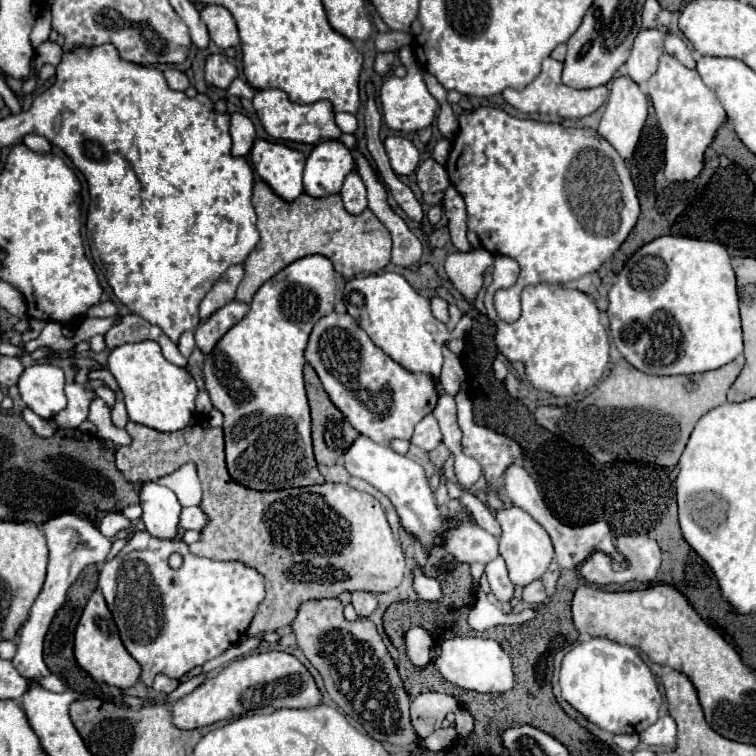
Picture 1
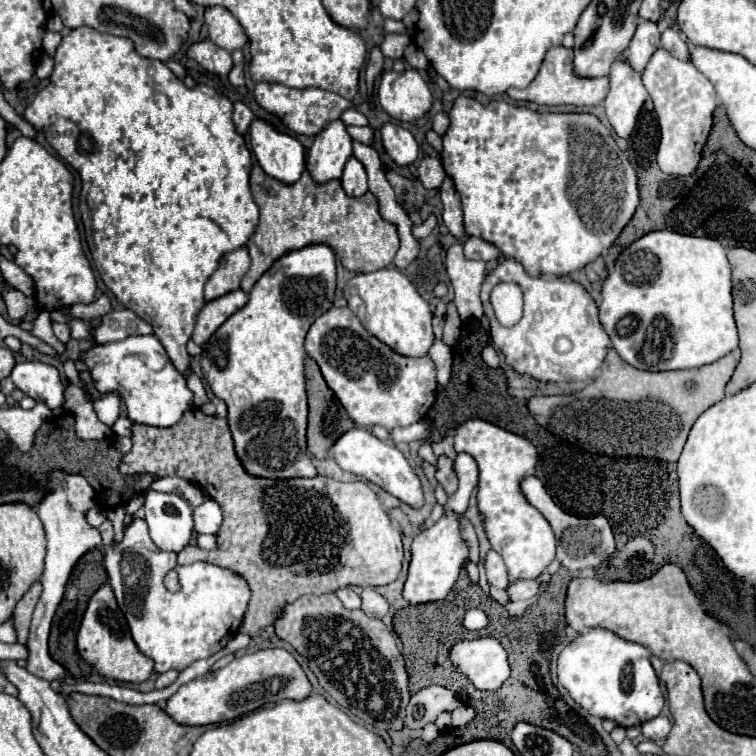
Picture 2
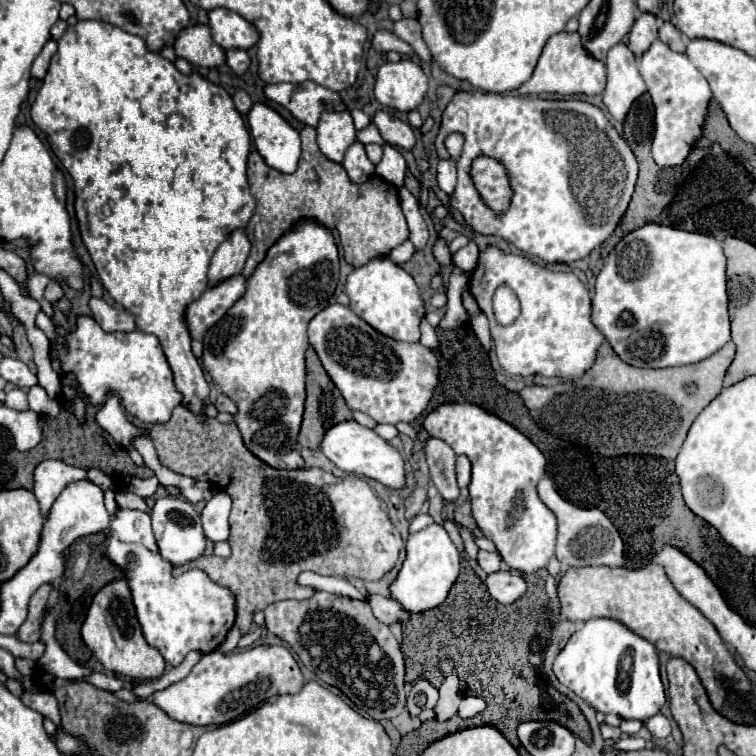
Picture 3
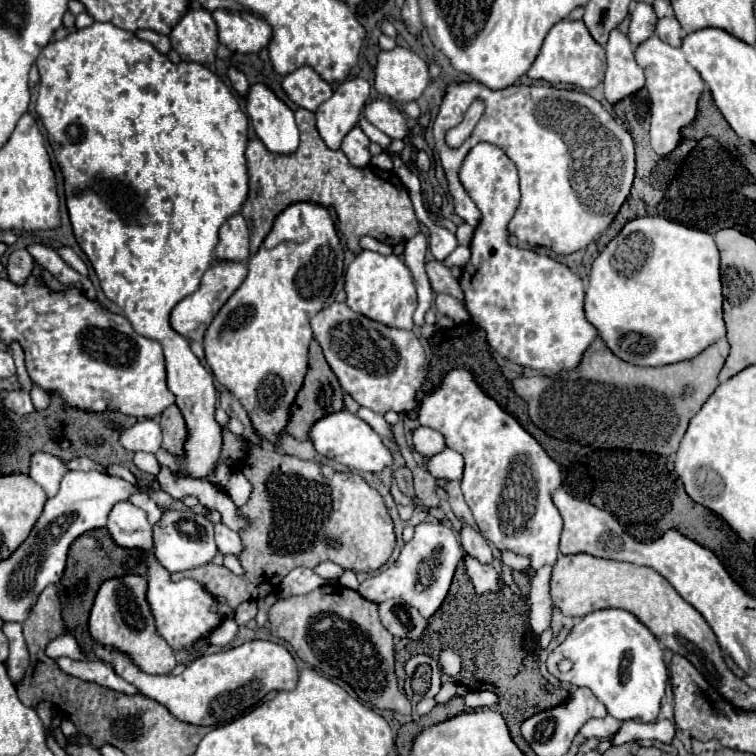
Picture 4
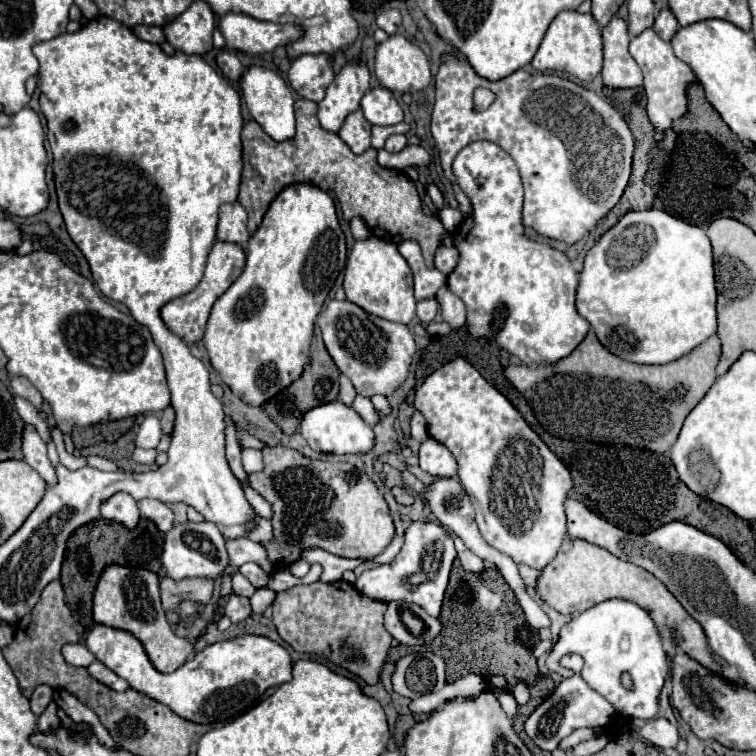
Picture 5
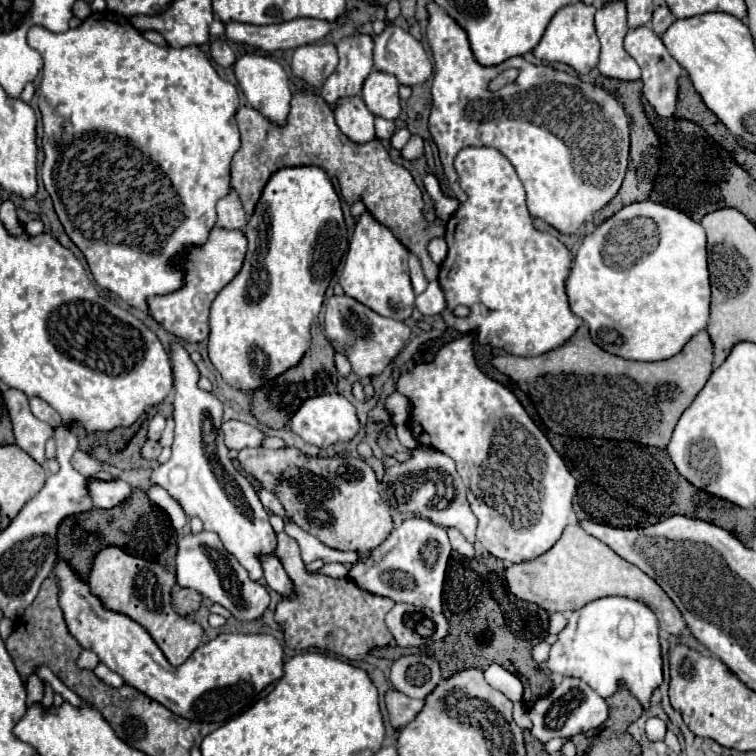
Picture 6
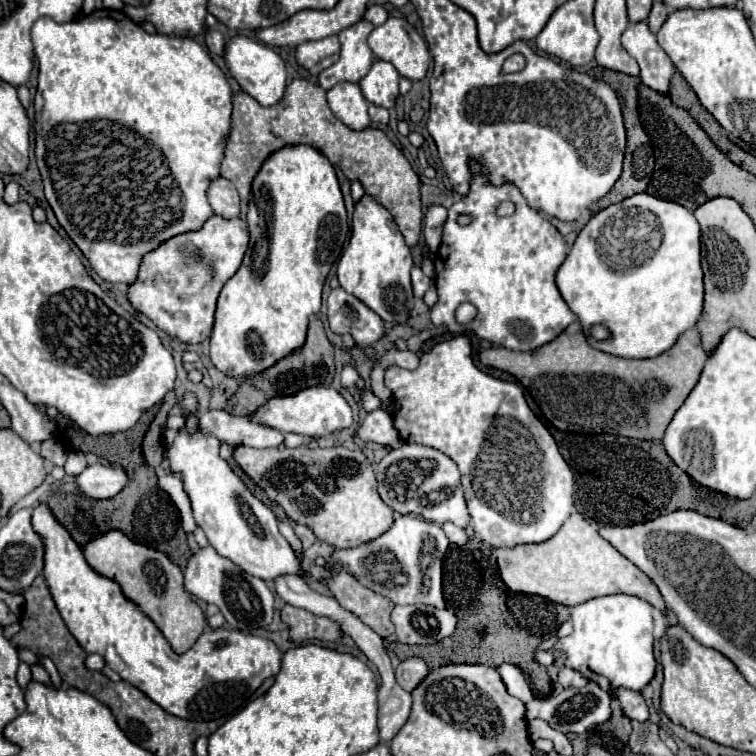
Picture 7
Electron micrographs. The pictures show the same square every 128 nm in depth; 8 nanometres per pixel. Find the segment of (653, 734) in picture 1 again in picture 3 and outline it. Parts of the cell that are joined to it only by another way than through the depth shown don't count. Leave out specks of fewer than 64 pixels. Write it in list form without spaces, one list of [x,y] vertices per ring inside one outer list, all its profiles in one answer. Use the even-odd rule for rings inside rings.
[[[656,714],[654,718],[650,718],[650,720],[646,722],[646,726],[648,726],[648,730],[650,730],[654,736],[658,736],[658,738],[670,736],[670,730],[672,730],[668,718],[664,718],[662,714]]]

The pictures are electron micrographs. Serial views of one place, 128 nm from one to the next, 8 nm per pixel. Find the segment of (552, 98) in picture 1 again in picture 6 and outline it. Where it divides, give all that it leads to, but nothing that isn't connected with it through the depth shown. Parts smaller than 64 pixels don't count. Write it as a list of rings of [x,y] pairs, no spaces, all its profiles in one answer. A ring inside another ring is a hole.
[[[584,2],[568,4],[562,10],[558,10],[550,20],[538,46],[534,48],[534,56],[546,62],[564,62],[572,66],[576,72],[588,74],[598,64],[598,54],[600,54],[600,42],[594,30],[594,12],[596,8]]]

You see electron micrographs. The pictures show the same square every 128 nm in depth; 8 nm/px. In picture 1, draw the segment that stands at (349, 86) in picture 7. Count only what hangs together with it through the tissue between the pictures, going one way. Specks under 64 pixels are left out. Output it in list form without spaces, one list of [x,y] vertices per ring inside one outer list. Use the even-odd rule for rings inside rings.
[[[352,170],[346,180],[344,180],[344,186],[340,190],[340,196],[344,200],[344,206],[348,212],[352,214],[360,214],[366,206],[368,206],[368,200],[366,200],[366,186],[360,178],[360,174],[356,170]]]

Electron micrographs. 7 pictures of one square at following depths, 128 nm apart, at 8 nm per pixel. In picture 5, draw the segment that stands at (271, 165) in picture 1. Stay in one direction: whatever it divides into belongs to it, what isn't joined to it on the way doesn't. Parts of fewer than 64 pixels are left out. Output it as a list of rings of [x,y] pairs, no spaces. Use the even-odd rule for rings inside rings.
[[[250,66],[240,76],[240,88],[244,102],[252,114],[252,118],[274,138],[274,140],[288,140],[294,136],[294,98],[290,86],[284,82],[280,74],[268,70],[264,66]]]

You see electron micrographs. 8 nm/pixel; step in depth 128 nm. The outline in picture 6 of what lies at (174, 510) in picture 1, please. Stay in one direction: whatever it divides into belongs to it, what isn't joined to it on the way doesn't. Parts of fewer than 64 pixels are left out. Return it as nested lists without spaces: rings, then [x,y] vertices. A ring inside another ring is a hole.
[[[212,532],[180,536],[176,554],[176,578],[178,586],[192,588],[210,602],[224,606],[238,622],[258,620],[270,604],[270,594],[266,586],[250,580],[248,572],[230,552],[226,552],[226,548],[220,544],[220,538],[212,536]]]

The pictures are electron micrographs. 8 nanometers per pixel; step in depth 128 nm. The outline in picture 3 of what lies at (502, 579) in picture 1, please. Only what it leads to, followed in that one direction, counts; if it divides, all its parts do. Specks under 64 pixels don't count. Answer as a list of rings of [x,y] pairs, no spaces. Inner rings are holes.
[[[478,550],[478,564],[480,568],[488,574],[488,572],[496,572],[498,566],[500,566],[500,556],[492,554],[492,552],[484,552],[484,550]]]

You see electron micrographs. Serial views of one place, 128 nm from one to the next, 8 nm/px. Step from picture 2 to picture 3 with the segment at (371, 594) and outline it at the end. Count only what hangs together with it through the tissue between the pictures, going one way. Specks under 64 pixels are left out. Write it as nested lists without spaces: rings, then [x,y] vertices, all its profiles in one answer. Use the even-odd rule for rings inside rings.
[[[372,594],[370,598],[368,598],[368,602],[370,602],[370,606],[372,606],[372,612],[374,612],[374,616],[380,620],[380,622],[384,622],[384,624],[388,624],[388,626],[392,626],[392,624],[396,624],[396,622],[406,622],[406,620],[410,620],[410,612],[406,610],[406,608],[402,608],[396,600],[392,600],[392,598],[384,598],[384,596],[380,596],[380,594]]]

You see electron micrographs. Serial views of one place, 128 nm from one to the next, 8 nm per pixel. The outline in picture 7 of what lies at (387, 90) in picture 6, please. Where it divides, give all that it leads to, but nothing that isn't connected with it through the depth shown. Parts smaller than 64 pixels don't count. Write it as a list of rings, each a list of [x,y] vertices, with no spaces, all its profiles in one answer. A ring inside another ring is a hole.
[[[374,60],[368,74],[358,84],[368,102],[384,108],[392,108],[398,98],[398,80],[400,74],[390,62]]]

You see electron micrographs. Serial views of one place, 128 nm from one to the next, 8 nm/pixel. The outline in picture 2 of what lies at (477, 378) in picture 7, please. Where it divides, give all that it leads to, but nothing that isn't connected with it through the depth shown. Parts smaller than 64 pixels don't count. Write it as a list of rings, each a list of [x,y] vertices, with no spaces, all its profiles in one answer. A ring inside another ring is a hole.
[[[470,418],[456,426],[454,448],[470,454],[478,464],[478,512],[484,518],[484,532],[492,548],[504,558],[510,580],[538,578],[556,558],[556,538],[548,520],[526,500],[520,486],[526,476],[536,472],[538,452],[534,444],[492,422]]]

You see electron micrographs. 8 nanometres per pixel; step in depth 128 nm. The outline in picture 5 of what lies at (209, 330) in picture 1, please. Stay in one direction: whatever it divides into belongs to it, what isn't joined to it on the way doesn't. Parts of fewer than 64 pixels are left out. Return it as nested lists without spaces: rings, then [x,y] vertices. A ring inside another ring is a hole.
[[[216,240],[214,246],[212,246],[212,250],[210,250],[210,254],[208,254],[208,264],[206,264],[206,270],[204,270],[204,276],[202,276],[200,284],[190,294],[184,294],[180,298],[174,298],[174,300],[170,300],[168,304],[162,306],[160,316],[162,316],[164,324],[168,326],[168,330],[174,332],[176,336],[180,336],[186,344],[196,344],[198,340],[202,340],[204,328],[206,328],[206,320],[210,316],[212,304],[242,274],[244,264],[246,264],[246,252],[244,252],[244,248],[240,244]]]

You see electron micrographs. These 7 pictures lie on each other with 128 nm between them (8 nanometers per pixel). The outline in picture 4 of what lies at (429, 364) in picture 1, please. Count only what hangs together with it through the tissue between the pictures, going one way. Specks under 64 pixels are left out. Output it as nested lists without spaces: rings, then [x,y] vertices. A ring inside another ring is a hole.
[[[372,250],[358,252],[352,264],[346,270],[346,304],[376,322],[394,326],[394,328],[408,328],[412,330],[412,314],[416,308],[416,288],[410,270],[406,268],[404,260],[396,254],[382,256]]]

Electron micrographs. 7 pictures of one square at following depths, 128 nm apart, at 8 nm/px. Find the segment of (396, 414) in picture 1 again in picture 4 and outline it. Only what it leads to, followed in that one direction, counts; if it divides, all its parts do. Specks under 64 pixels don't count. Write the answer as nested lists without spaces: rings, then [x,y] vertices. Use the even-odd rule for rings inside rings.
[[[332,302],[322,308],[310,324],[314,338],[322,346],[344,392],[348,392],[360,406],[378,414],[384,414],[386,410],[410,412],[418,406],[416,392],[426,378],[428,366],[424,348],[412,330],[400,330],[370,320],[364,314],[350,310],[346,302]]]

